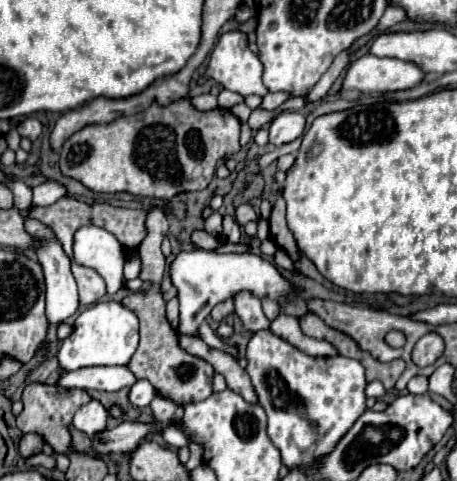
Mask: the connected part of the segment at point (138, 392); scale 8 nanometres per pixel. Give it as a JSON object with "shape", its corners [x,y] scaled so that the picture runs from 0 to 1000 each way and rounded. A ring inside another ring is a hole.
{"shape":[[[319,788],[298,792],[298,800],[284,805],[284,821],[280,821],[280,830],[293,846],[319,846],[319,842],[328,842],[328,834],[337,825],[341,825],[341,813],[328,800],[328,792],[319,792]]]}

